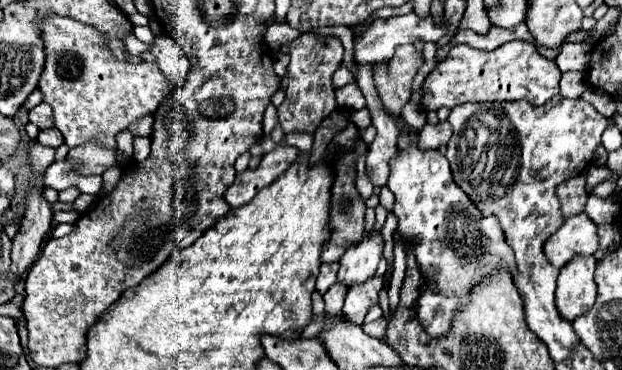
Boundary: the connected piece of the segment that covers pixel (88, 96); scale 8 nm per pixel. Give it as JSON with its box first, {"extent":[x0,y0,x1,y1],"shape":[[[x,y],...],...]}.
{"extent":[39,16,173,148],"shape":[[[63,16],[45,18],[41,24],[41,38],[45,42],[47,60],[39,80],[39,90],[43,92],[43,102],[53,108],[55,128],[63,134],[65,144],[71,148],[81,146],[93,136],[99,138],[103,146],[115,148],[117,132],[125,130],[127,124],[139,116],[153,114],[173,92],[167,76],[157,64],[119,62],[105,46],[103,36],[95,28],[77,20]]]}

